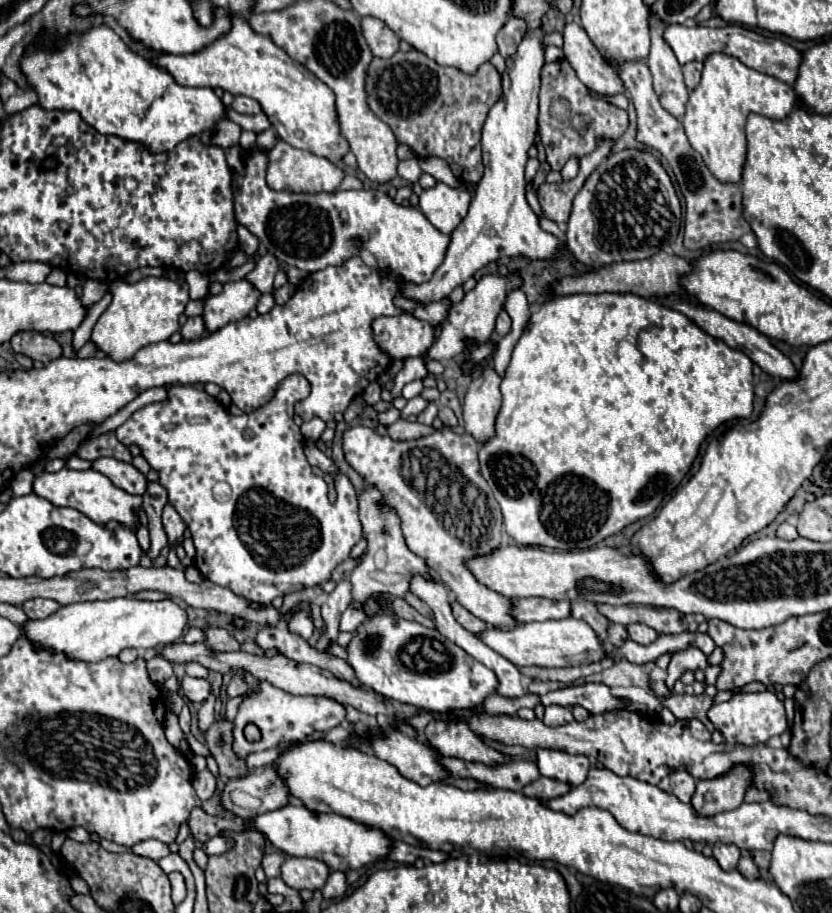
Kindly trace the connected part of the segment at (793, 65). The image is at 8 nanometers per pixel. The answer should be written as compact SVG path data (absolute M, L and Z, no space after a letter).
M668 25L664 29L664 41L672 47L676 59L680 65L686 65L688 61L706 61L712 53L726 53L730 57L736 57L750 69L756 69L760 73L772 75L784 83L794 83L798 75L798 65L800 65L800 53L790 47L788 43L772 37L764 37L760 33L754 33L750 29L744 29L740 25L726 25L720 29L710 29L710 27L684 27L684 25Z

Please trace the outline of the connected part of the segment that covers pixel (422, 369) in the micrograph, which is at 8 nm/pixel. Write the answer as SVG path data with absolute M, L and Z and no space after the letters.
M410 357L410 359L406 359L404 361L404 367L402 367L402 371L396 375L396 379L394 379L394 387L392 387L392 397L396 399L396 397L400 397L402 395L402 387L406 385L406 383L410 383L410 381L414 381L414 379L424 379L428 375L428 371L426 371L426 365L424 365L424 361L420 359L420 357Z

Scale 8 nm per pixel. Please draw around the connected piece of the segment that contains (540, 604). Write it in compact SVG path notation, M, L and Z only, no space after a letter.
M542 597L514 599L514 603L512 603L512 617L518 623L564 619L564 617L570 617L570 603L568 601L542 599Z

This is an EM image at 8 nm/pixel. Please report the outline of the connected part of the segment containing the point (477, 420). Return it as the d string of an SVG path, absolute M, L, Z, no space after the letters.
M490 363L484 367L482 375L470 383L464 397L464 427L466 433L470 433L478 443L494 435L494 419L498 415L500 403L500 375Z

